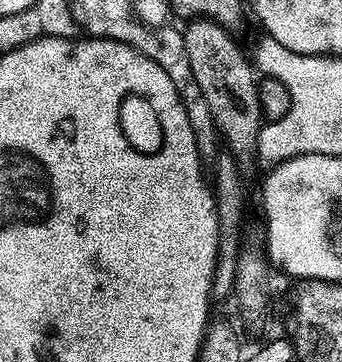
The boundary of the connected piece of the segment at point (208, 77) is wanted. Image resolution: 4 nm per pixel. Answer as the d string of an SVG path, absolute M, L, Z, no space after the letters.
M195 19L188 29L182 30L185 39L185 55L189 55L189 67L193 67L193 79L209 103L209 111L215 120L222 144L236 162L255 161L259 148L259 131L264 124L259 106L257 70L232 34L215 21Z

